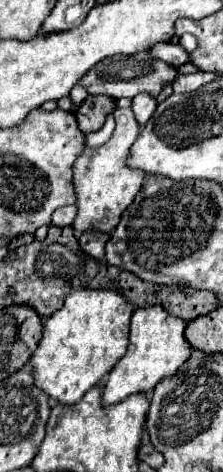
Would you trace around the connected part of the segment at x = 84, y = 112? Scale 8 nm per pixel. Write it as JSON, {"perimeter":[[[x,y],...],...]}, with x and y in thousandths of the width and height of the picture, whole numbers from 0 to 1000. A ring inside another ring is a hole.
{"perimeter":[[[399,201],[381,210],[381,218],[354,227],[354,235],[336,239],[345,261],[363,269],[372,282],[408,282],[408,278],[444,278],[480,252],[489,239],[507,239],[516,227],[516,210],[489,210],[480,201]]]}

